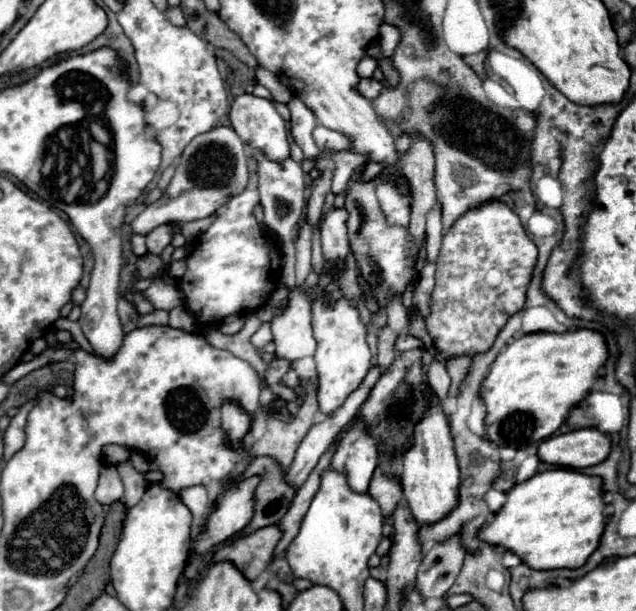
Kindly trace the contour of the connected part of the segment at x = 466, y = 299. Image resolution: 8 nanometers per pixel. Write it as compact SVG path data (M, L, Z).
M491 200L463 214L443 236L437 258L435 290L427 328L445 358L487 352L509 316L525 304L525 290L537 260L537 246L527 236L517 214Z

